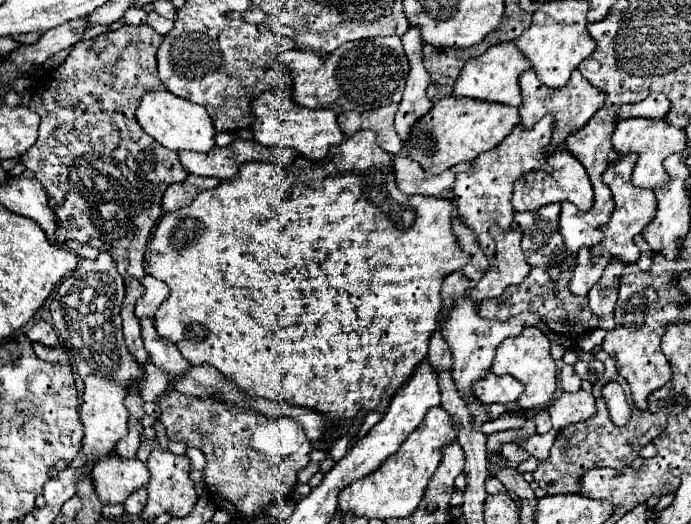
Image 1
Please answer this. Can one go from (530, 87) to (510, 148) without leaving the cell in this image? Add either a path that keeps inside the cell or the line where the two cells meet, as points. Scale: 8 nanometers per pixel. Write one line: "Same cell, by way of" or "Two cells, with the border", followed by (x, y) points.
Two cells, with the border (520, 124), (523, 124), (526, 128), (531, 128), (547, 113), (552, 113), (554, 115), (554, 123), (551, 144), (548, 146), (550, 154)

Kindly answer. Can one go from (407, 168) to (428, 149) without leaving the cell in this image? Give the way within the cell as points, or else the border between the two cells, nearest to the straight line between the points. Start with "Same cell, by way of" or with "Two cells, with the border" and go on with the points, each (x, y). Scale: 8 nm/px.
Two cells, with the border (407, 151), (408, 156), (414, 159), (427, 173), (435, 175), (443, 173), (443, 171), (459, 163), (470, 163)

